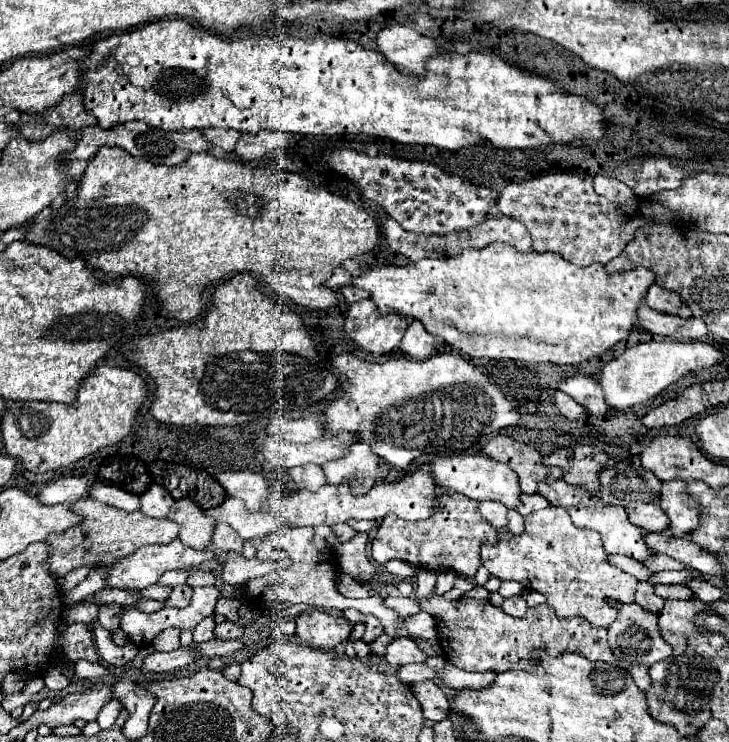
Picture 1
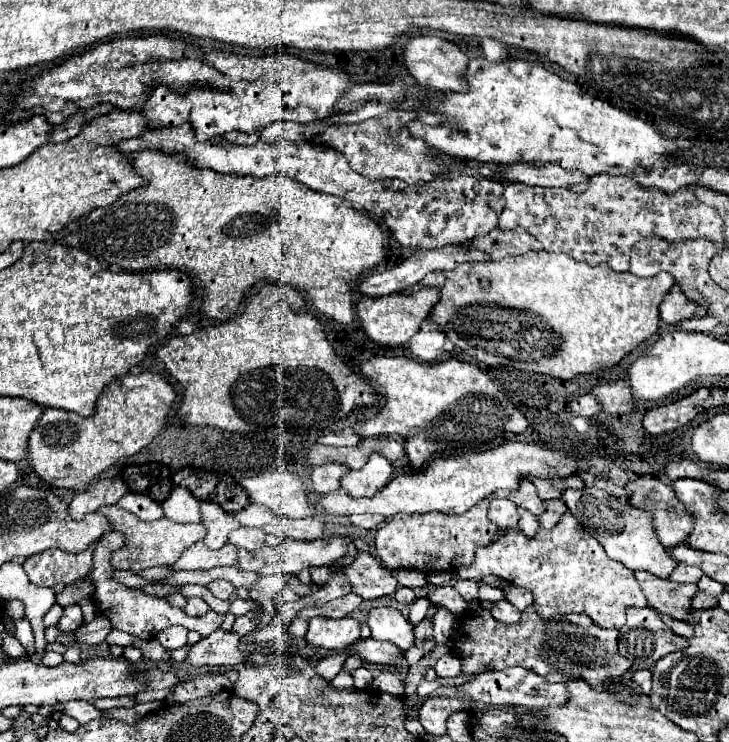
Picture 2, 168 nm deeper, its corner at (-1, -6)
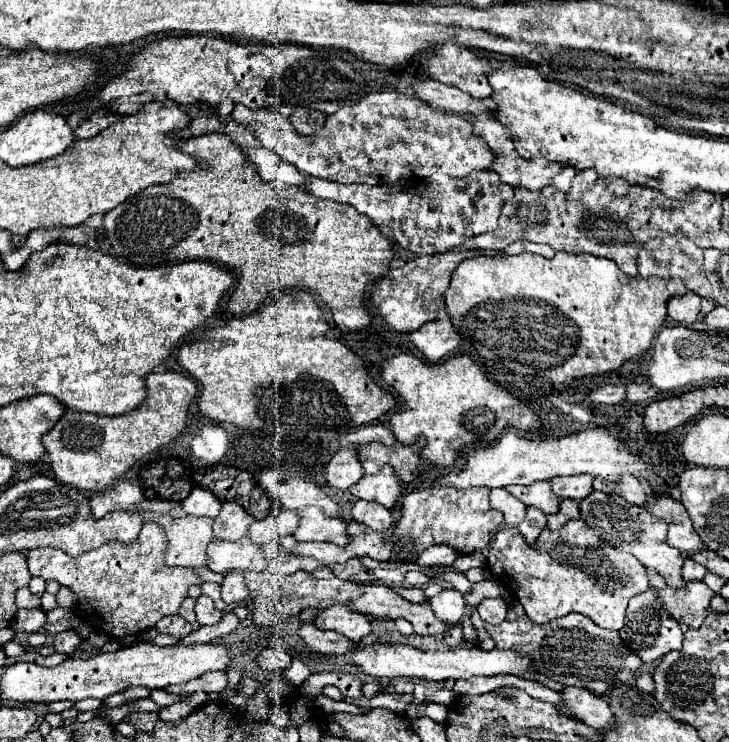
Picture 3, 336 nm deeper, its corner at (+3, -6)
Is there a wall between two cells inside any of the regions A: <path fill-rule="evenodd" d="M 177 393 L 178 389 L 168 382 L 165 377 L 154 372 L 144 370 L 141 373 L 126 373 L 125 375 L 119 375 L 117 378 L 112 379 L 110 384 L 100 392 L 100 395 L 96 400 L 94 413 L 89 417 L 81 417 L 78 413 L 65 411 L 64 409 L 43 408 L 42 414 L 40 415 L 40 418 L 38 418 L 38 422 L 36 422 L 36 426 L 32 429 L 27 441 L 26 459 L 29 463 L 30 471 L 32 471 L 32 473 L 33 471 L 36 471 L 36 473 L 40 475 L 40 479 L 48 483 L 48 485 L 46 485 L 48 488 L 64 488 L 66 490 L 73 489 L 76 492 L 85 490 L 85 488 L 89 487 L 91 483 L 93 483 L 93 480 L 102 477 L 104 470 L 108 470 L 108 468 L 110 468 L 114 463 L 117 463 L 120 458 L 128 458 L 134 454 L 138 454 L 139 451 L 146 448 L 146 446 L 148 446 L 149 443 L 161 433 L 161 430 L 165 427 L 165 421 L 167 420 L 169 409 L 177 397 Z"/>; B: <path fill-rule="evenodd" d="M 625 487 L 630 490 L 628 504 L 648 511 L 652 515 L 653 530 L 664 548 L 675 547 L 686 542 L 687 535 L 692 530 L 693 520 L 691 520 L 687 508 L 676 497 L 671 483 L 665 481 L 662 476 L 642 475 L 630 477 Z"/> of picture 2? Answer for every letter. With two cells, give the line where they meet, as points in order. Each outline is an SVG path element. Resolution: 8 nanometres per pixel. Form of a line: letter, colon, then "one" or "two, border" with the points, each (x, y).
A: one
B: one

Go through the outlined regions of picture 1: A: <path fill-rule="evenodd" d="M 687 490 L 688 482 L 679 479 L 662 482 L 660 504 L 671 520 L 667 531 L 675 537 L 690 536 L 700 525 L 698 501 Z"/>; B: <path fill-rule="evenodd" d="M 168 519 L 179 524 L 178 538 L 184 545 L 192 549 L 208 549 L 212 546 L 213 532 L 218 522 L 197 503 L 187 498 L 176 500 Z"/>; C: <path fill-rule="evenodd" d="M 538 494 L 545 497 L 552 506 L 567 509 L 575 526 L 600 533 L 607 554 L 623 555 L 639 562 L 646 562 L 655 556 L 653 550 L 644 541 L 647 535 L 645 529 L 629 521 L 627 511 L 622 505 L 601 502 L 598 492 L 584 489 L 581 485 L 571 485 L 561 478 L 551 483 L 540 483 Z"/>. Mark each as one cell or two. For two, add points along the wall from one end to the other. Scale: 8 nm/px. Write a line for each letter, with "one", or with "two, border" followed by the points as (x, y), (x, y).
A: one
B: one
C: one

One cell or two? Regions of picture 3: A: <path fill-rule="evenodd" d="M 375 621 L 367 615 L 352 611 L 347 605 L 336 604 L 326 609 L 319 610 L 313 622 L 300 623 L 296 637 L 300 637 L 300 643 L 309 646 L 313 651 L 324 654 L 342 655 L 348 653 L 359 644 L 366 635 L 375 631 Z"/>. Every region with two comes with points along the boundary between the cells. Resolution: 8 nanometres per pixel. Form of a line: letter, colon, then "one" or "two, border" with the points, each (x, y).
A: two, border (313, 621), (323, 630), (340, 632), (354, 644)

